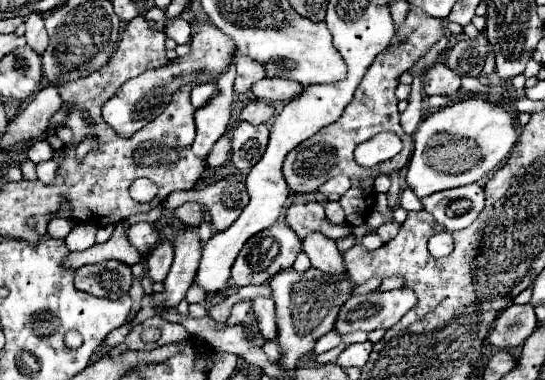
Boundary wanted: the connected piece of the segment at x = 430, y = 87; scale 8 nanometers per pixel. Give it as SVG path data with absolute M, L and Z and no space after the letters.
M437 62L433 68L429 68L423 76L423 90L427 96L453 96L461 88L461 78L449 70L443 62Z

